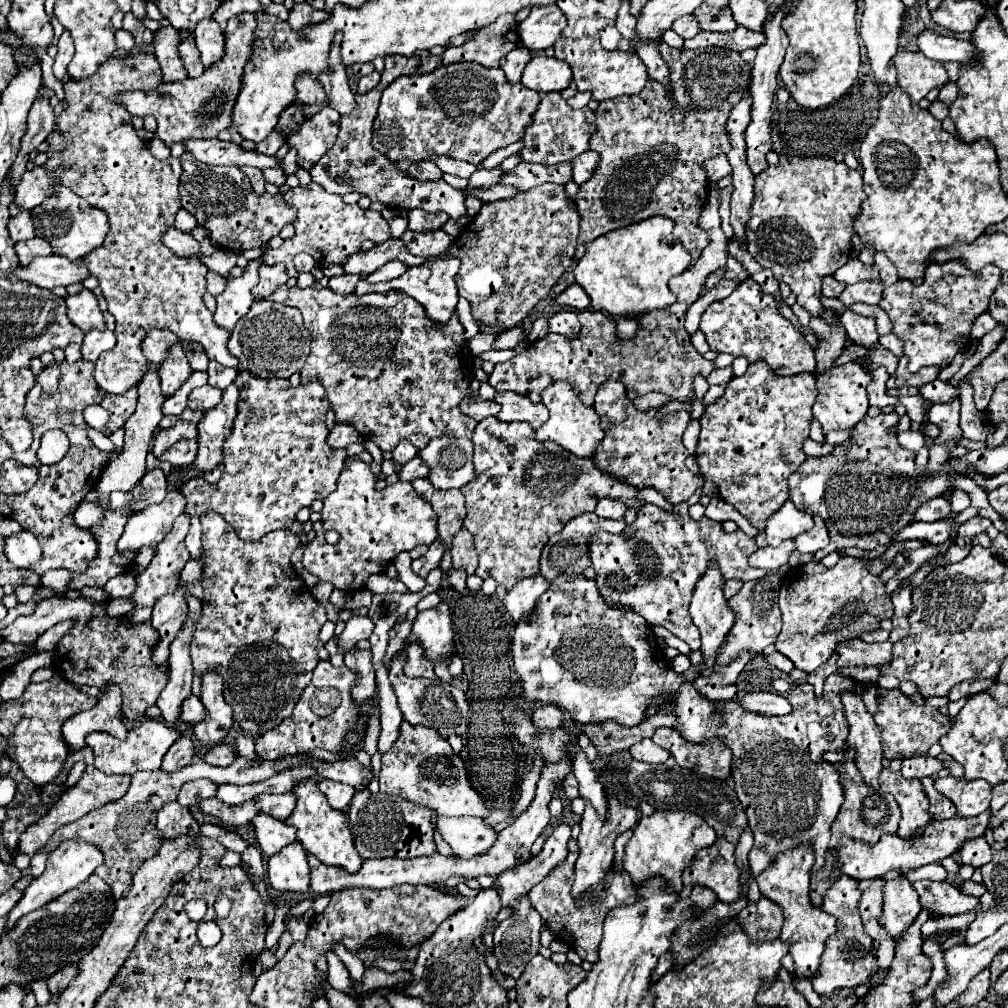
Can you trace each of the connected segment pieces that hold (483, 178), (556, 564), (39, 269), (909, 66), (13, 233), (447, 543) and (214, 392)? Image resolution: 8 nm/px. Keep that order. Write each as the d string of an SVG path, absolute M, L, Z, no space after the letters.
M478 169L476 173L470 175L468 189L488 189L488 187L496 185L502 175L504 175L504 171L500 171L500 169L490 169L490 171Z
M584 513L580 515L584 517L584 521L572 521L568 523L562 533L554 535L546 547L542 549L542 557L540 557L540 575L546 579L546 581L554 581L556 577L560 575L566 575L566 577L580 577L584 575L584 569L592 567L592 561L588 559L588 539L598 533L598 531L608 531L608 533L622 533L626 523L624 521L612 521L612 519L602 519L602 517L596 517L596 513Z
M48 255L48 257L36 257L26 267L18 267L14 273L10 273L12 281L28 281L42 289L54 289L58 285L70 285L70 283L84 283L84 279L90 277L88 267L80 261L68 261L60 255Z
M898 51L892 57L892 63L898 71L898 85L910 95L912 103L918 103L922 97L926 97L930 89L948 83L944 63L936 63L924 57L920 51Z
M20 211L18 215L10 217L8 231L10 231L10 237L12 237L14 241L26 241L26 239L32 239L32 237L36 235L36 233L34 233L32 211Z
M416 479L412 481L416 493L428 501L438 517L438 537L444 541L444 549L448 551L452 547L454 535L460 531L466 509L464 509L464 495L460 489L436 489L428 479Z
M204 385L204 387L198 387L194 389L190 395L188 395L188 407L190 409L198 409L198 411L208 411L212 409L216 403L220 403L220 397L222 397L222 391L218 387L212 387L212 385Z

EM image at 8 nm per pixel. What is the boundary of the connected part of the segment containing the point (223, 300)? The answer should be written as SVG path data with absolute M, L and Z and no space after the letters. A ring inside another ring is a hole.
M262 259L250 261L242 277L226 277L228 285L226 291L216 297L216 311L214 311L214 323L218 327L224 327L226 331L232 331L236 321L248 313L250 305L254 303L252 287L258 281L258 267Z

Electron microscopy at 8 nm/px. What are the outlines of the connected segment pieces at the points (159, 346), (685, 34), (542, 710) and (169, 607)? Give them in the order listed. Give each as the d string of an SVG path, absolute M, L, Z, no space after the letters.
M168 329L166 331L150 331L144 337L142 351L150 359L150 363L154 363L154 367L158 367L164 361L164 357L168 357L168 347L172 347L176 343L182 343L182 341Z
M690 15L690 17L680 17L678 21L674 21L672 29L674 29L682 39L690 39L690 37L694 37L694 35L700 31L700 25L698 25L696 17Z
M542 705L532 713L532 721L540 729L554 729L564 725L564 711L558 705Z
M180 591L156 601L152 611L152 627L156 629L156 633L160 633L156 649L152 649L156 665L168 665L168 645L174 641L184 619L186 619L186 601Z

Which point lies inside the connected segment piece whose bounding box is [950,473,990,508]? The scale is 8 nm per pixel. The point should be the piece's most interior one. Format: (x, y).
(979, 498)

